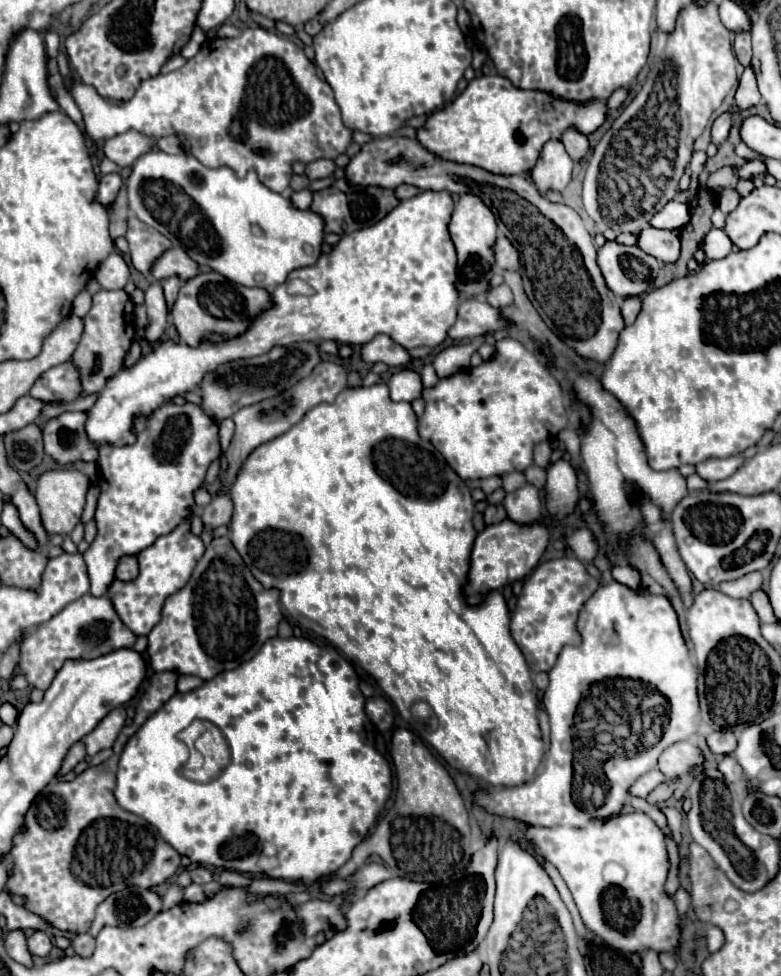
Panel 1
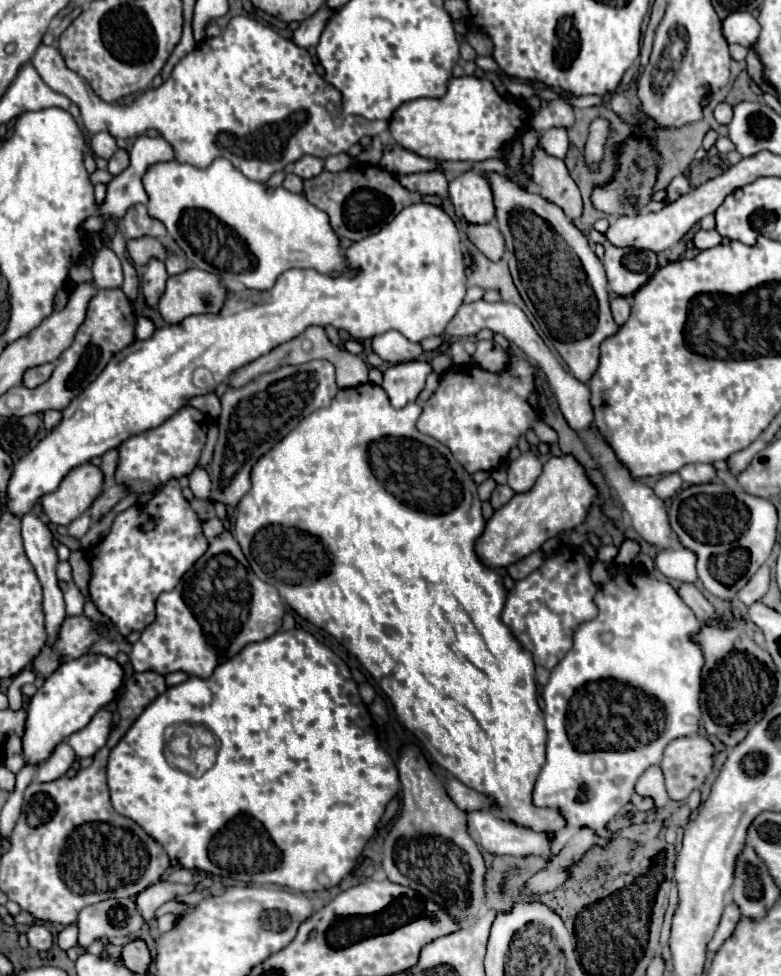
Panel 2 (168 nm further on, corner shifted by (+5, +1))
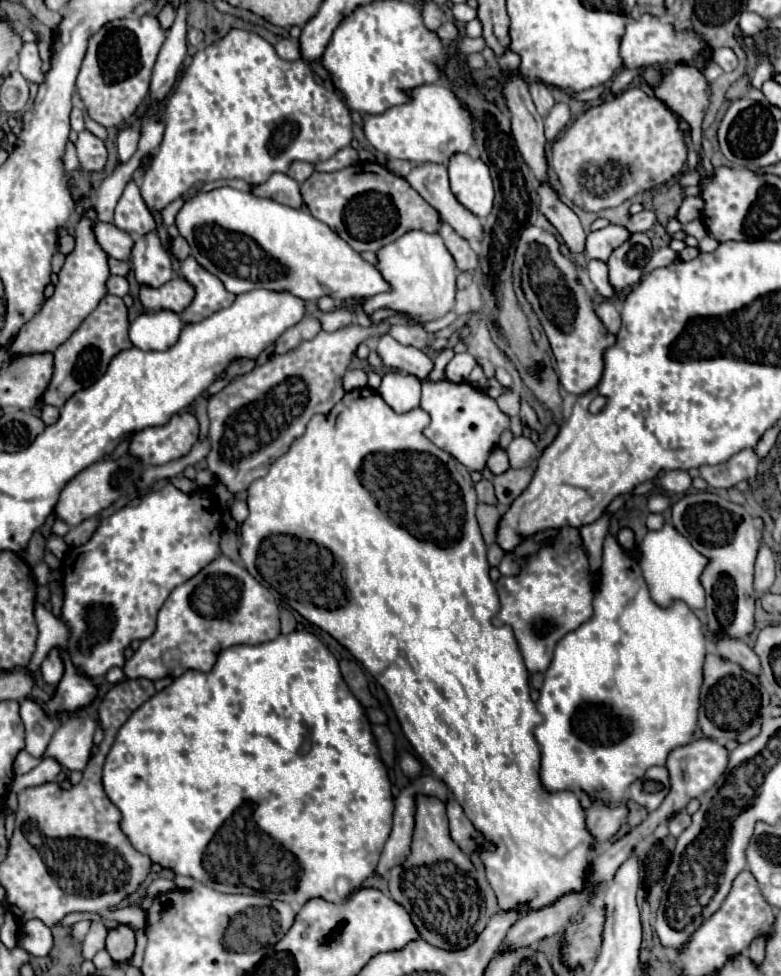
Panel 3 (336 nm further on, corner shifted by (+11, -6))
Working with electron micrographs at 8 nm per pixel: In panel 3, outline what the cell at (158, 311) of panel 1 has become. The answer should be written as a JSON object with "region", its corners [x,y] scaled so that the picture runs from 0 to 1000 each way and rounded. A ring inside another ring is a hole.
{"region":[[[190,239],[174,243],[169,255],[169,278],[177,292],[187,294],[207,294],[220,286],[220,267],[215,265],[215,257],[205,251],[202,241]]]}

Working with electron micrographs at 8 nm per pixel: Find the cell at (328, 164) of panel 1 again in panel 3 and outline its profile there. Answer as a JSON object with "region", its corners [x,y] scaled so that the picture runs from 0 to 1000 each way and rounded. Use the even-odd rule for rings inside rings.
{"region":[[[379,165],[379,167],[374,167],[371,173],[369,173],[369,179],[371,179],[374,183],[379,183],[382,188],[389,188],[399,177],[402,177],[402,169],[389,167],[389,165]]]}

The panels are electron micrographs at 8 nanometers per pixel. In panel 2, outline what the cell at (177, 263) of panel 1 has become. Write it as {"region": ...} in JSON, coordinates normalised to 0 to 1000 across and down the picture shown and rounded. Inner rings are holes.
{"region":[[[182,242],[182,246],[161,246],[161,256],[164,256],[169,268],[177,273],[190,270],[192,264],[205,264],[205,266],[213,264],[210,252],[192,242]]]}

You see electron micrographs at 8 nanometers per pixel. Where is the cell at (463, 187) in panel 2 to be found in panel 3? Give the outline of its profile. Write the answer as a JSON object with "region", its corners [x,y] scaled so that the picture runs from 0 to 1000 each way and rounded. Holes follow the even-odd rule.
{"region":[[[581,159],[574,167],[576,194],[581,202],[607,220],[625,222],[630,216],[630,181],[625,169],[602,159]]]}

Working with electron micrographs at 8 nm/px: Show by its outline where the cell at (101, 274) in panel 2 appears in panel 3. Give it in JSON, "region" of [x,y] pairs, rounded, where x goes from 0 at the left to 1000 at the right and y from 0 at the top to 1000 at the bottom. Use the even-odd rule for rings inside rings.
{"region":[[[141,282],[141,286],[136,288],[136,296],[138,296],[138,300],[143,300],[143,302],[159,304],[159,302],[164,300],[164,288],[161,288],[159,284]]]}

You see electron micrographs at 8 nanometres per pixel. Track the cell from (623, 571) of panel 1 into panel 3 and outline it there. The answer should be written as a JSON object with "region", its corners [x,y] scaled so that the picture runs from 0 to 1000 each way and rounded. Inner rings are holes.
{"region":[[[796,541],[793,543],[790,553],[799,563],[810,563],[813,560],[812,547],[804,541]]]}

